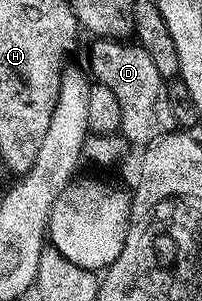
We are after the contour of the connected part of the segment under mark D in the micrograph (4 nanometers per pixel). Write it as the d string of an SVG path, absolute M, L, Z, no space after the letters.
M95 40L91 46L91 70L95 73L94 81L109 88L117 100L120 109L119 130L132 147L146 148L158 138L176 129L173 112L169 112L167 82L157 72L149 52L137 44L128 44L123 40Z

